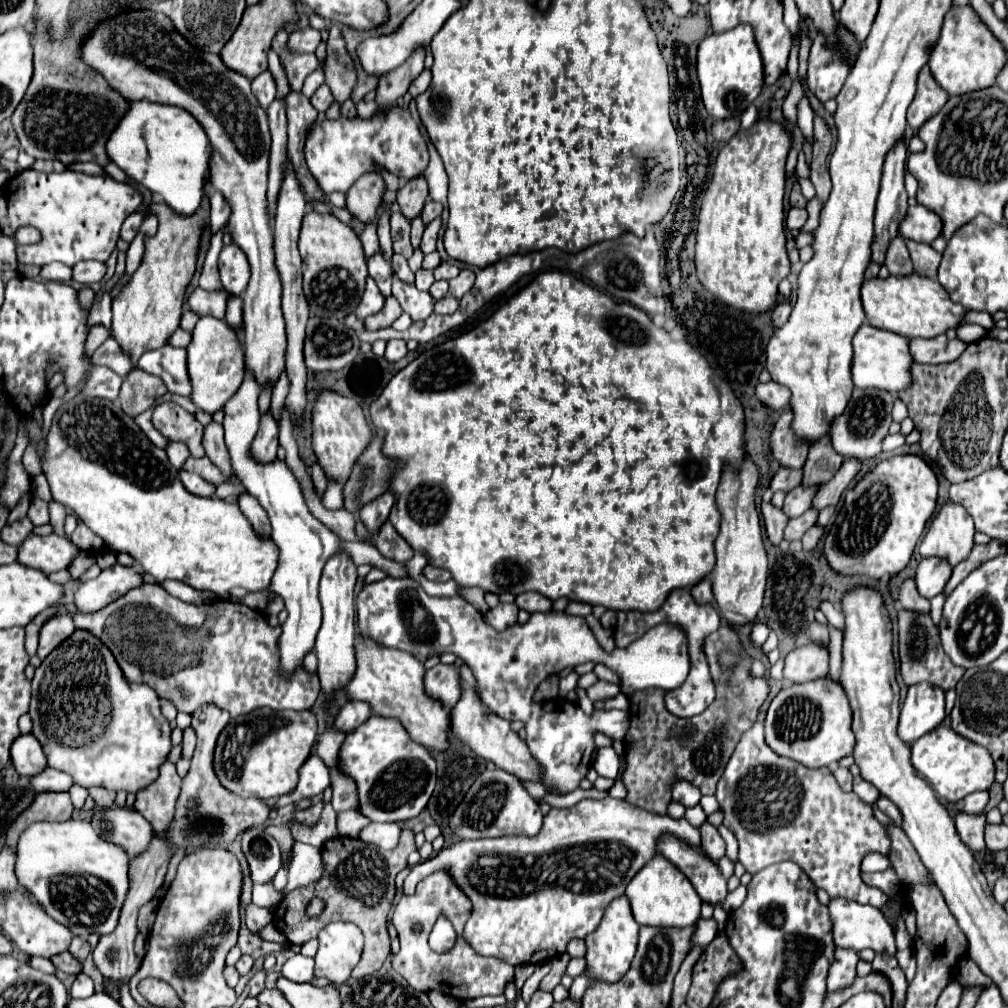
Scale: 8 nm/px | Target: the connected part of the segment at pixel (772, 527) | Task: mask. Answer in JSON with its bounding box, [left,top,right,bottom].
[762,502,788,546]

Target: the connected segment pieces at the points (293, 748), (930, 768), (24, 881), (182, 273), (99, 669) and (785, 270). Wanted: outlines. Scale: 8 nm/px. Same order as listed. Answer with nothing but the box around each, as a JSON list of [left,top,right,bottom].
[[216,708,316,798],[910,689,994,802],[16,818,130,938],[110,198,208,368],[30,630,170,792],[694,122,790,316]]

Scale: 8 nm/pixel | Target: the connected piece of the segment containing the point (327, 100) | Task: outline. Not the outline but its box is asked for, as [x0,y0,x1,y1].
[310,84,334,114]

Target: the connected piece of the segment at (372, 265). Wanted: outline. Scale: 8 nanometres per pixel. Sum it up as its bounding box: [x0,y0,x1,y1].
[368,252,392,296]

